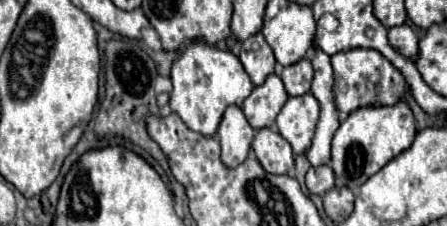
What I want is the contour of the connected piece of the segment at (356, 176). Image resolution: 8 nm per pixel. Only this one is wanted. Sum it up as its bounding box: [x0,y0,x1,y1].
[331,101,415,191]

